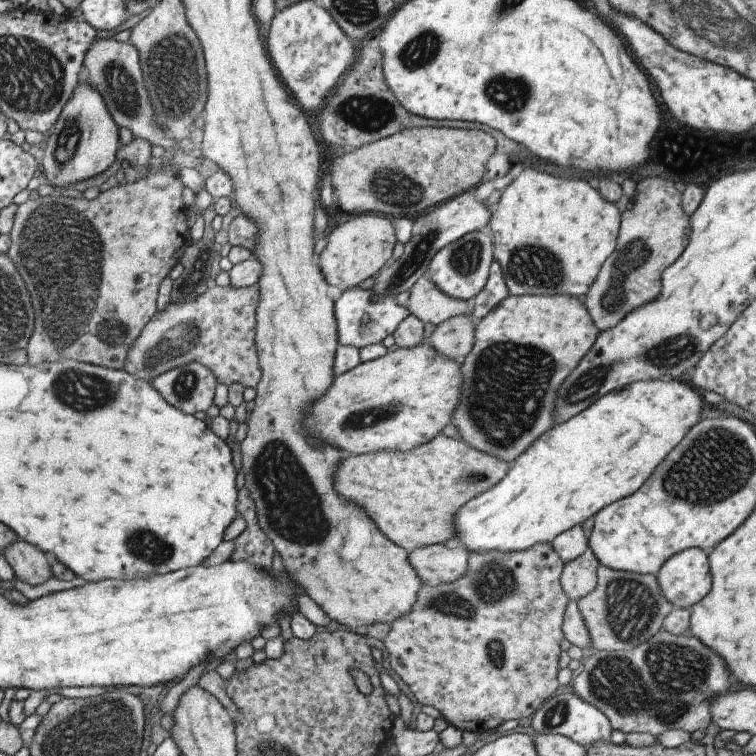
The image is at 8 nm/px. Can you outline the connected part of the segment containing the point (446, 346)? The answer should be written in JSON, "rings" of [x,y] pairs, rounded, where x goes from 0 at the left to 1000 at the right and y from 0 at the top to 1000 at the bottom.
{"rings":[[[599,418],[577,430],[565,451],[586,474],[610,478],[626,458],[628,430],[622,418]]]}

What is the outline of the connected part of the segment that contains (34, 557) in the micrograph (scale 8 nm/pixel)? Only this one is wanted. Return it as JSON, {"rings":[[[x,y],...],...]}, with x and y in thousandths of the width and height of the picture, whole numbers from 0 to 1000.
{"rings":[[[25,712],[17,720],[9,720],[3,733],[19,763],[34,772],[48,775],[67,763],[60,733]]]}

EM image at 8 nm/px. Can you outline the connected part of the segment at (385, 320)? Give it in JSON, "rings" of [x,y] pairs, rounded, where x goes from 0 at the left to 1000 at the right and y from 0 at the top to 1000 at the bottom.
{"rings":[[[466,378],[451,385],[451,392],[440,401],[440,415],[443,418],[446,451],[448,456],[462,456],[478,462],[481,458],[504,452],[509,444],[519,442],[530,427],[533,421],[542,415],[537,405],[528,405],[520,392],[504,392],[499,397],[493,394],[493,386],[488,381],[472,381]]]}

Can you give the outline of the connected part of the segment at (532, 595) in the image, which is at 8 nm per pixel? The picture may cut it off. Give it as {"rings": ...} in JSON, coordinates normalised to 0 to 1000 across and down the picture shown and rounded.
{"rings":[[[713,717],[692,728],[692,730],[644,730],[644,733],[628,733],[628,730],[618,730],[618,754],[610,765],[602,765],[602,770],[591,770],[591,772],[581,772],[578,775],[557,772],[552,780],[552,791],[546,796],[546,804],[522,817],[515,827],[516,831],[505,848],[508,852],[507,861],[515,881],[533,905],[538,905],[541,915],[546,918],[546,923],[560,934],[573,934],[594,959],[607,966],[618,966],[628,968],[628,971],[656,963],[668,952],[684,952],[702,947],[716,934],[716,930],[729,919],[741,913],[737,902],[735,892],[737,870],[739,870],[739,849],[745,844],[742,836],[742,823],[747,810],[747,802],[751,796],[747,783],[742,780],[739,763],[746,747],[745,741],[739,738],[739,733],[734,730],[734,725],[729,725],[729,720],[724,717]]]}

